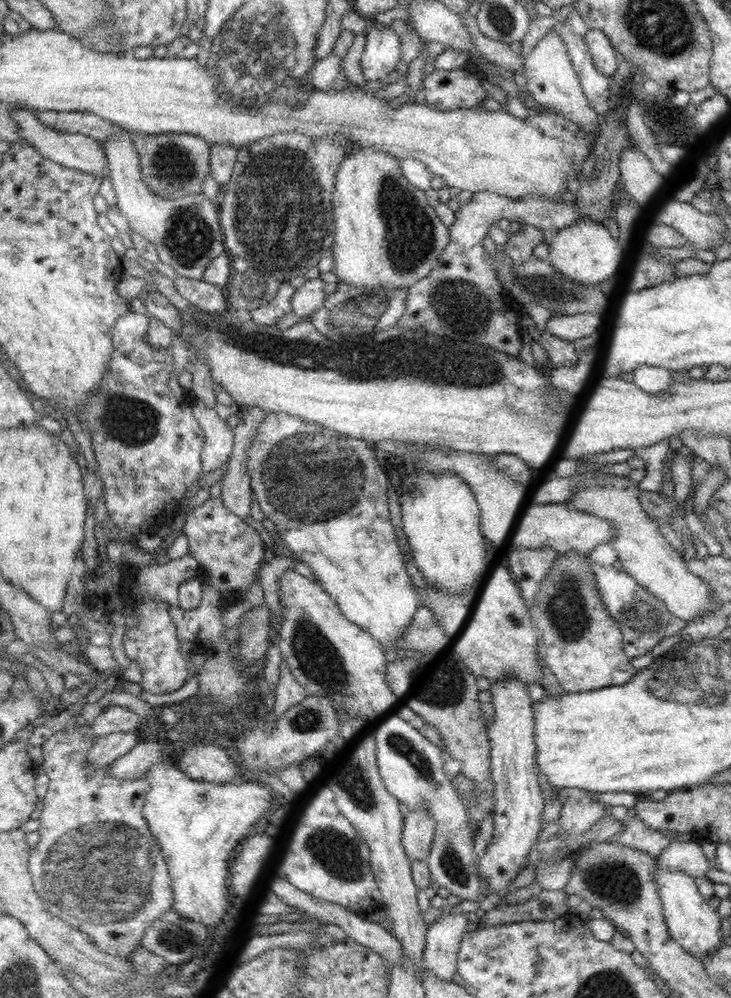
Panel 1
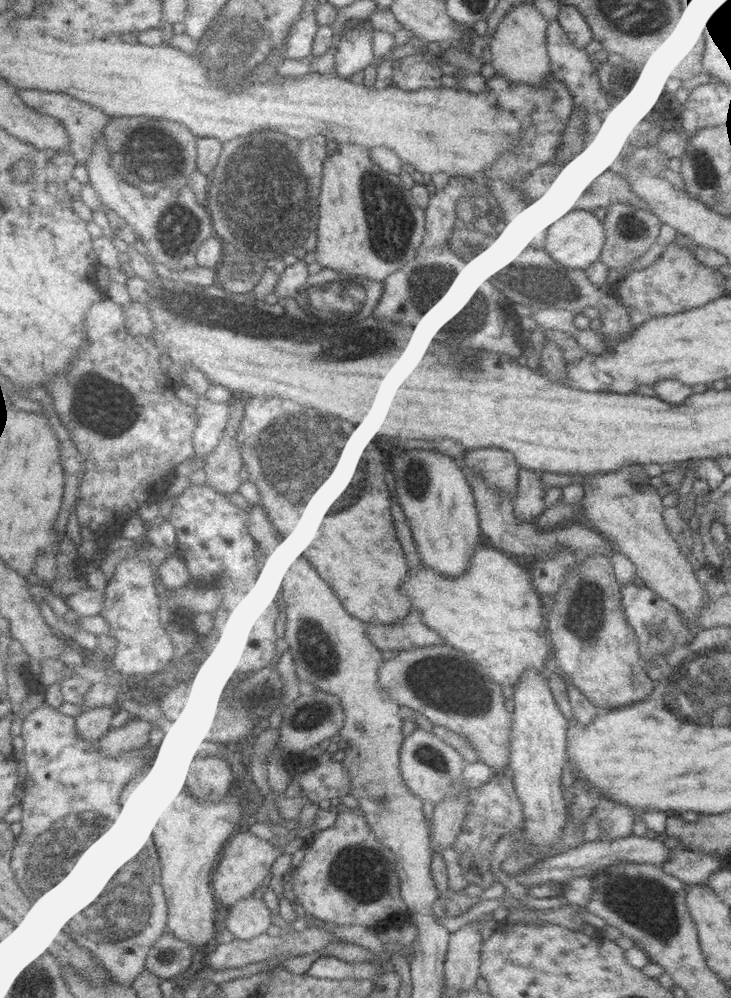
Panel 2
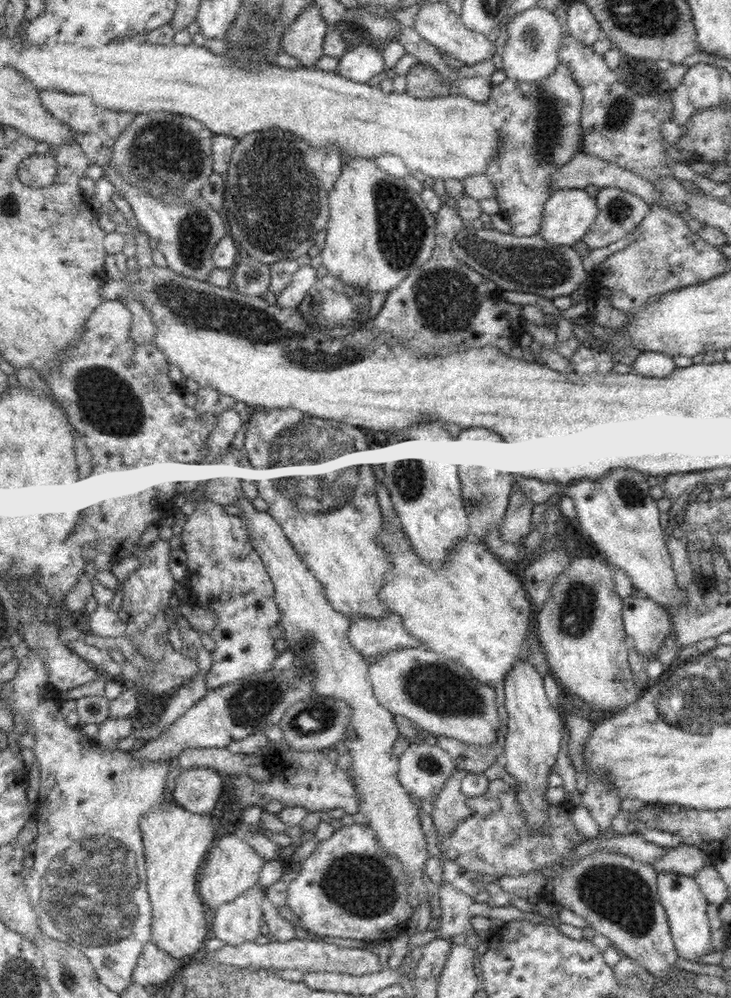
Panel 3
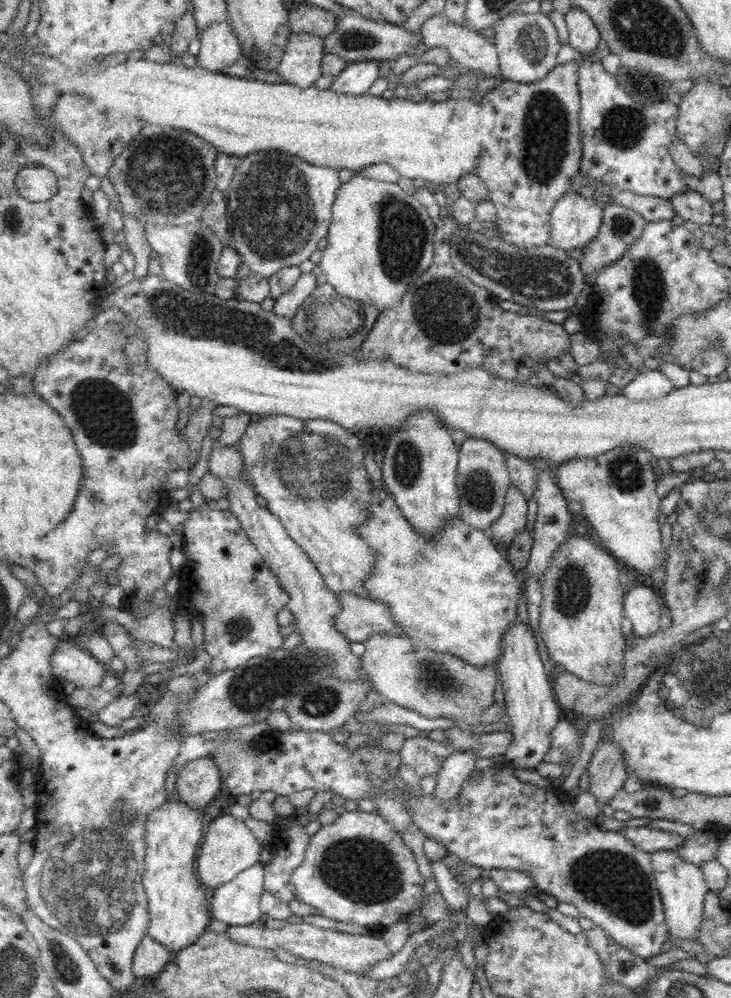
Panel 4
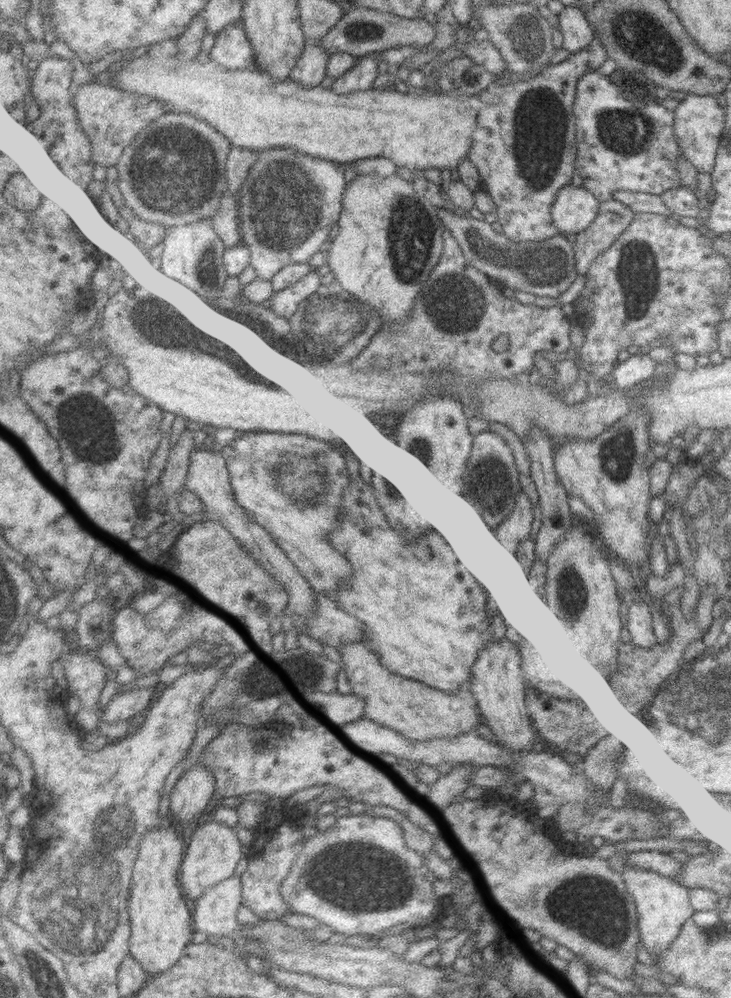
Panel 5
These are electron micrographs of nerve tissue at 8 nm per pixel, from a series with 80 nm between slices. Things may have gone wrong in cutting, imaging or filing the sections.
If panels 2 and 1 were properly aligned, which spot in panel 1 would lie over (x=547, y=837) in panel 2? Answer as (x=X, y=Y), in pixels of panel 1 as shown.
(x=521, y=830)

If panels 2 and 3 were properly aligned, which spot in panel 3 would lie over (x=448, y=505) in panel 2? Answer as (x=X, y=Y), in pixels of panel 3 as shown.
(x=442, y=510)

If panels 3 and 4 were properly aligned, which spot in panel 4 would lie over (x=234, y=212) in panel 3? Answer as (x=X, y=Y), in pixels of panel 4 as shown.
(x=235, y=224)

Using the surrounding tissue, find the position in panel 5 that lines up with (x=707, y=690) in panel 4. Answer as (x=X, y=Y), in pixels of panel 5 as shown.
(x=709, y=704)

